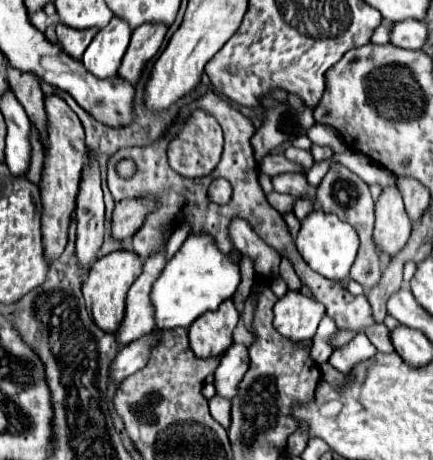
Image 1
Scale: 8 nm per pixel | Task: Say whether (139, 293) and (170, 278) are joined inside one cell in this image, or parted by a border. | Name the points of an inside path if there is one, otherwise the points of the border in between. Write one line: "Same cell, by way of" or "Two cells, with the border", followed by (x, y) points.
Two cells, with the border (156, 331), (150, 292), (153, 283), (161, 276), (166, 262)

